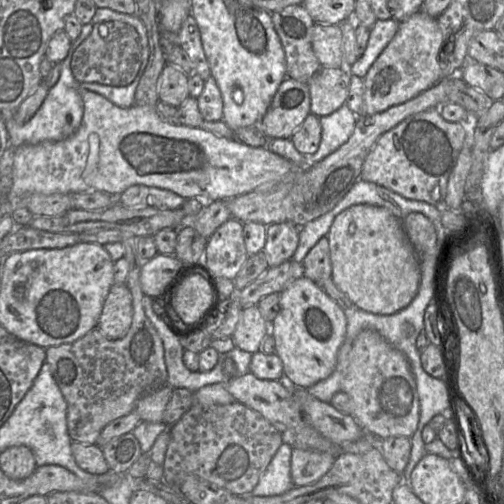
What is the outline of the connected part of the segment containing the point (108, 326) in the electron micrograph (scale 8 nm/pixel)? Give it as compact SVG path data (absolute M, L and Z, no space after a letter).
M113 284L104 301L97 327L108 339L120 339L133 318L132 296L126 284Z

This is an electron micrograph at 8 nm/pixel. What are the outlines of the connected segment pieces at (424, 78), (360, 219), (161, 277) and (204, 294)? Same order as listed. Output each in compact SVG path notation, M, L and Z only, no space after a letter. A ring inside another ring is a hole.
M422 10L399 23L397 33L377 57L363 78L362 115L371 116L405 103L442 79L438 54L443 36L437 18Z
M353 205L336 216L326 238L331 279L355 307L376 315L392 315L414 299L420 283L419 261L401 220L388 209Z
M160 253L148 261L143 261L140 271L140 285L144 295L152 297L161 293L181 263L175 255Z
M198 274L183 276L170 294L172 311L184 323L192 323L198 320L210 302L209 284Z

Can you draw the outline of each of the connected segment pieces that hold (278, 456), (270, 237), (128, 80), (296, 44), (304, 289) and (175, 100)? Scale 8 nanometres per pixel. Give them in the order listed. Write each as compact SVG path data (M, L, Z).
M283 442L251 492L252 496L281 495L295 487L291 479L291 454L292 447Z
M287 222L267 226L263 252L269 267L276 267L292 259L299 243L299 229Z
M97 8L92 21L82 26L79 37L71 44L66 58L61 62L57 83L51 87L39 110L27 122L20 123L13 116L4 117L9 144L38 144L43 141L60 141L74 134L79 128L84 111L82 90L95 92L120 108L129 108L135 102L138 84L145 72L150 57L150 48L144 24L136 15L128 15L109 8Z
M302 5L271 13L285 52L286 78L308 83L322 67L312 49L313 19Z
M299 276L279 293L279 312L270 324L270 334L274 337L275 354L283 363L283 381L290 387L307 389L333 373L338 351L345 339L346 316L320 286L304 276Z
M166 64L159 77L159 101L178 108L189 97L189 75L177 67Z

